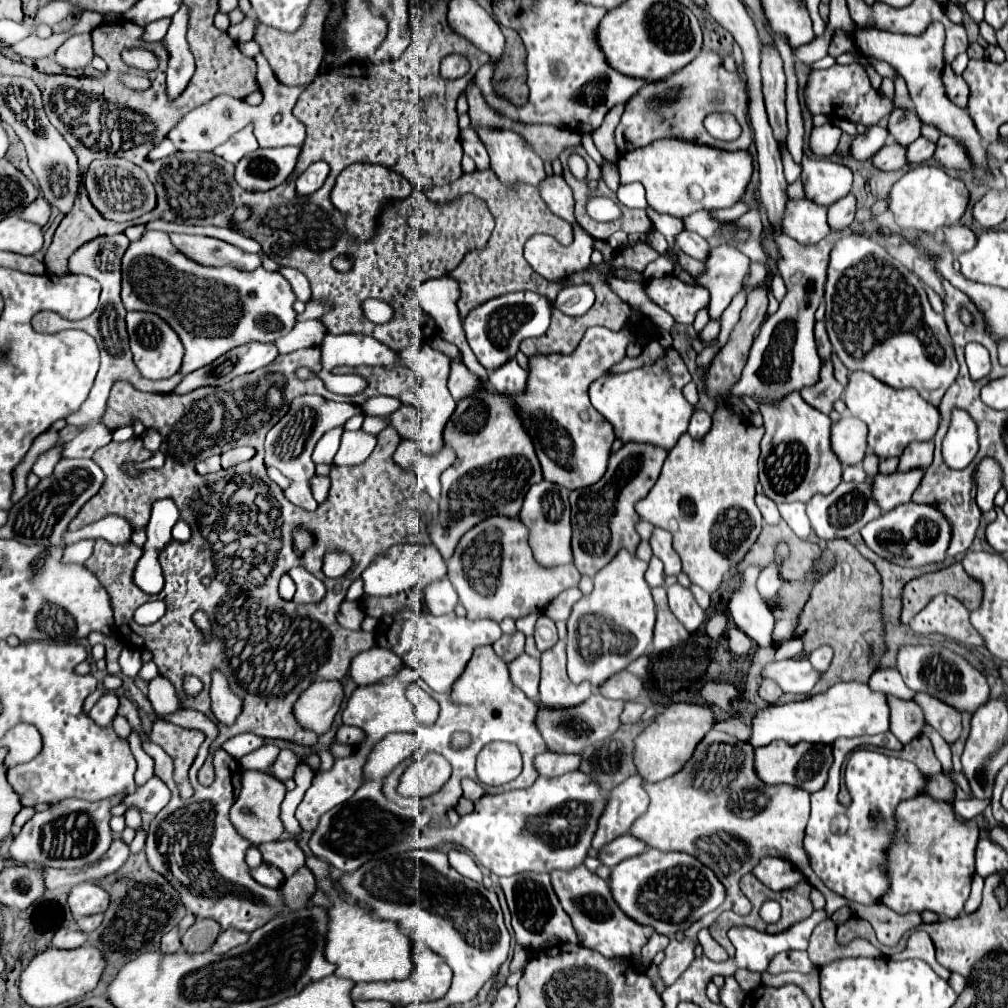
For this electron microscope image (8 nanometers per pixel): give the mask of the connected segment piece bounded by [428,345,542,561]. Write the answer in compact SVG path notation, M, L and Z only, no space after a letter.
M468 345L466 351L462 351L462 363L480 379L482 387L472 397L464 397L458 403L458 409L444 429L444 441L456 451L456 463L440 477L440 509L436 519L428 523L432 545L442 553L444 561L454 553L458 541L484 517L516 517L530 485L542 481L540 461L530 435L518 417L518 409L514 409L514 401L490 387L486 381L488 371L478 365L478 359Z

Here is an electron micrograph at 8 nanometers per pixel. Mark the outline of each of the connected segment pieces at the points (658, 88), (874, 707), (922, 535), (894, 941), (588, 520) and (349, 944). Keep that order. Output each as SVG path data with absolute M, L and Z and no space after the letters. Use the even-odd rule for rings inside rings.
M702 51L692 63L688 63L684 69L672 73L668 79L662 81L652 81L646 83L628 103L624 109L624 115L620 119L620 125L616 129L616 145L620 153L628 153L636 147L644 147L650 141L662 139L662 137L682 137L688 141L698 141L700 145L710 145L710 147L718 147L724 151L738 151L738 149L748 149L752 145L752 125L748 119L748 89L746 89L746 81L738 75L738 73L730 73L722 67L722 59L716 53L710 51ZM674 85L682 85L684 87L684 95L676 101L676 103L668 103L668 105L658 105L654 101L656 95L662 95L664 89L674 87ZM716 111L726 111L732 113L738 123L742 125L742 135L736 141L718 141L714 137L710 137L702 125L704 117L708 113L716 113Z
M836 683L826 693L808 697L804 701L776 705L758 711L752 721L754 747L766 745L774 739L784 739L790 743L812 741L812 743L834 743L838 737L858 737L858 735L878 735L890 731L890 707L888 699L880 691L872 691L868 683Z
M904 503L870 521L866 527L862 527L860 533L864 543L890 563L896 563L900 567L922 567L944 561L952 537L952 525L946 515L940 513L940 509L936 509L934 505Z
M710 731L680 773L664 781L646 785L646 791L650 795L650 807L632 825L630 833L642 839L648 847L656 847L662 851L684 851L698 857L706 867L714 869L728 891L726 901L718 909L686 929L684 941L670 939L670 945L664 951L666 959L660 965L660 975L666 985L672 985L694 961L698 931L712 925L713 920L726 909L732 909L739 915L747 915L751 911L750 901L744 899L744 896L742 900L738 881L746 873L752 873L754 865L758 865L762 857L778 857L790 861L812 887L822 891L828 901L824 909L834 911L840 907L850 907L854 915L866 919L874 927L878 941L886 947L896 947L904 933L914 931L922 925L920 913L900 915L882 903L870 907L858 905L830 891L818 879L802 849L806 821L810 815L810 793L792 785L766 785L764 781L758 781L758 775L754 773L754 747L746 741L740 741L728 733Z
M626 443L622 449L612 453L608 471L604 477L586 487L576 489L570 495L572 505L572 553L574 553L574 565L582 575L594 577L608 561L620 551L628 549L630 553L636 553L636 547L640 543L640 535L636 533L636 525L640 523L640 517L634 509L638 499L646 497L650 489L654 487L662 463L666 459L668 451L650 445L650 443Z
M315 856L306 859L305 865L314 873L317 887L322 888L332 899L330 907L330 931L328 931L328 943L326 943L326 959L330 963L336 963L336 975L344 979L352 979L354 983L360 981L394 981L394 979L406 979L410 977L414 969L414 961L410 961L410 939L400 933L398 923L394 921L382 921L374 919L368 911L362 907L356 907L348 901L342 901L338 897L338 890L329 880L329 864Z

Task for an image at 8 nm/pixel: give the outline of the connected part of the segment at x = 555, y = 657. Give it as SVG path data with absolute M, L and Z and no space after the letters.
M558 641L542 653L542 679L538 705L542 709L570 709L586 701L594 689L590 683L574 685L566 675L566 643Z

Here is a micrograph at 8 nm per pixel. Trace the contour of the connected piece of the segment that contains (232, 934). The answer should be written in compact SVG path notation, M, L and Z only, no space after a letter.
M236 929L222 931L218 935L218 939L216 939L216 943L212 945L212 953L220 953L222 955L222 953L226 953L226 951L230 951L230 949L234 949L234 947L246 943L246 941L248 941L248 935L242 933L242 931L236 931Z

